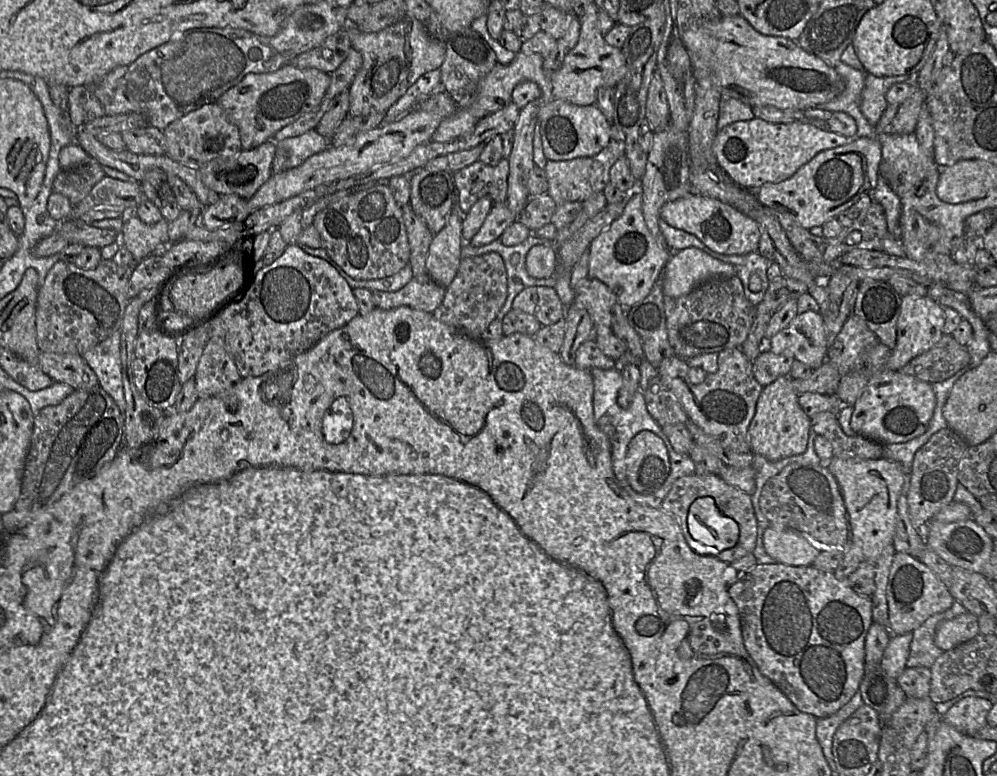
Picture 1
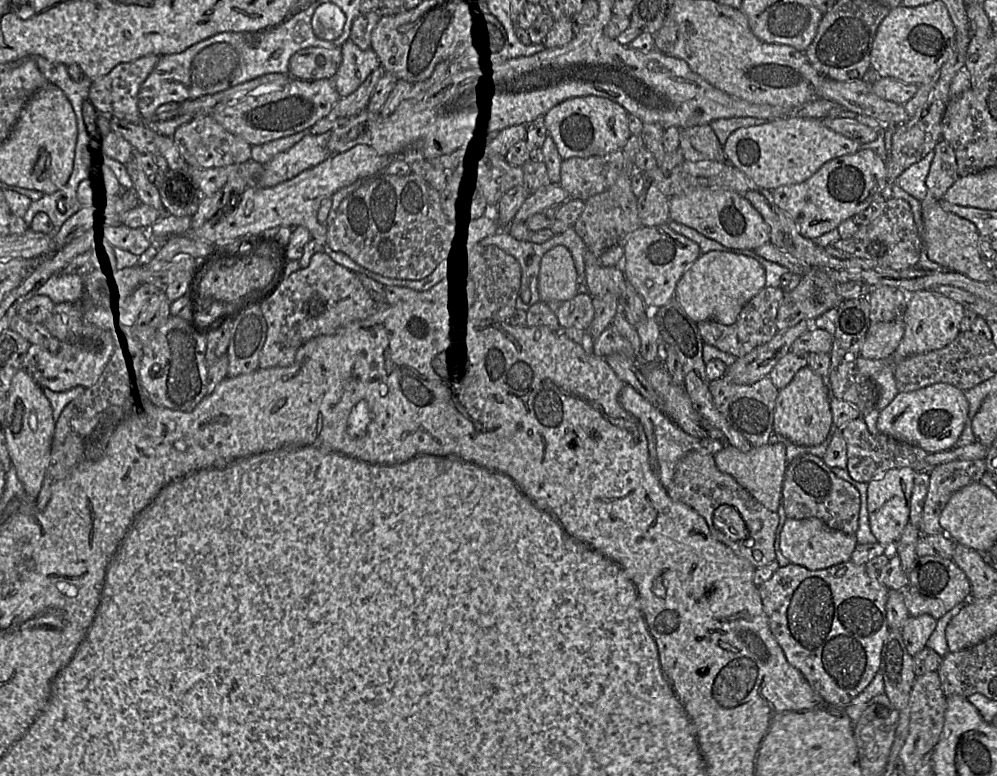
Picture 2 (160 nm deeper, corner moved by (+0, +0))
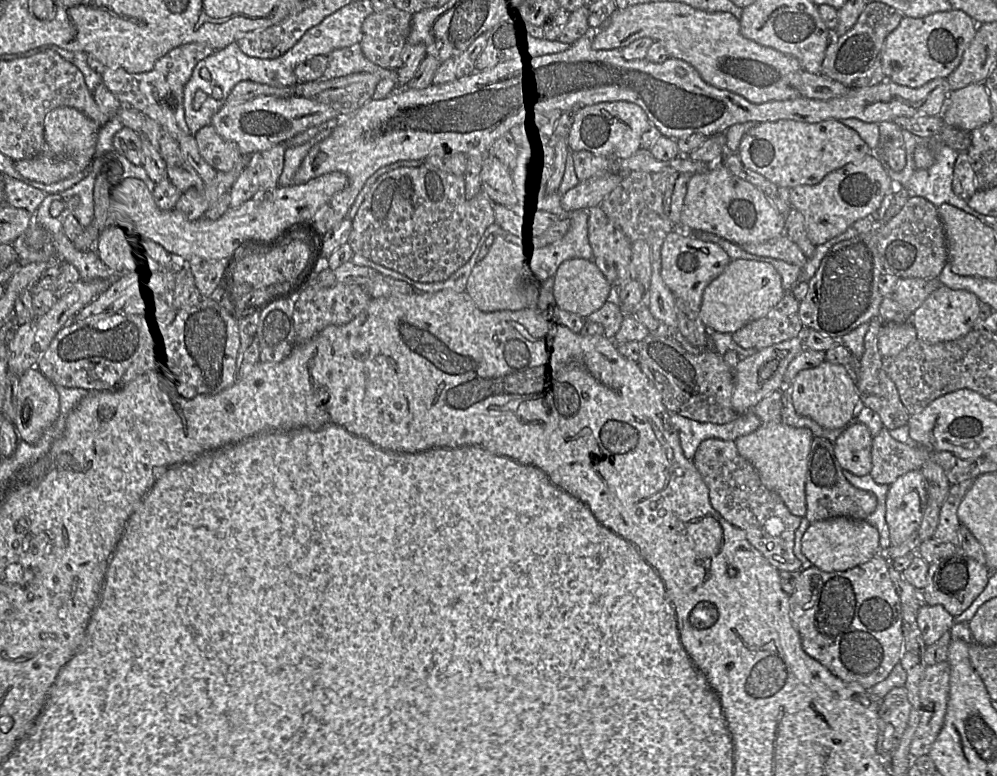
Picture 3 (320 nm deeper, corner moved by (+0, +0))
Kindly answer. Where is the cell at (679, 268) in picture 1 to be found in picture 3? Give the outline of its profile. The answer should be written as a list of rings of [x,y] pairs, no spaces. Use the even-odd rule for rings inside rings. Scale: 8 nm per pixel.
[[[734,259],[705,288],[699,315],[711,330],[734,333],[748,323],[764,317],[786,293],[781,276],[772,265],[761,261]]]

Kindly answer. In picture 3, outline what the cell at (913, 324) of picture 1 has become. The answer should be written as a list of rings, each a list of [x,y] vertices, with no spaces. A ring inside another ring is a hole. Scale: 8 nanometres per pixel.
[[[940,286],[912,312],[910,322],[917,334],[917,341],[937,344],[959,339],[973,330],[974,322],[979,314],[981,301],[966,290],[954,290]]]

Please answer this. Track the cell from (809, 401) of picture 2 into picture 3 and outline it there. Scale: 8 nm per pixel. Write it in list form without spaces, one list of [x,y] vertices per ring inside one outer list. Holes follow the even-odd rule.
[[[824,361],[801,371],[791,382],[792,402],[796,412],[807,416],[824,428],[834,429],[848,424],[857,414],[860,403],[853,373],[845,366]]]

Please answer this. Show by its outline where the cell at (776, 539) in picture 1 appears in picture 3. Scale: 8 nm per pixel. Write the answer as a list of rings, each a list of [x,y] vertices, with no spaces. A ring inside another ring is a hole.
[[[835,517],[810,523],[803,534],[801,546],[813,566],[832,572],[848,570],[874,558],[880,550],[879,540],[877,528],[866,520]]]

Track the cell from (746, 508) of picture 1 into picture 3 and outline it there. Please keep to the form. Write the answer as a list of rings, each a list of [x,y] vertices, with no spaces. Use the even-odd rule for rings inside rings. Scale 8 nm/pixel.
[[[707,439],[699,444],[692,461],[709,489],[712,507],[726,521],[742,529],[751,545],[759,550],[772,566],[779,571],[800,571],[803,568],[794,554],[795,533],[803,518],[793,515],[781,497],[763,485],[756,468],[739,454],[735,441]]]

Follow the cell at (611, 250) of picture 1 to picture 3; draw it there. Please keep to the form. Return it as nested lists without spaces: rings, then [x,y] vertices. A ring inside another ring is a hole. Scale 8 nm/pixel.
[[[677,228],[668,233],[663,242],[661,248],[661,278],[676,298],[682,298],[692,307],[698,308],[705,288],[723,272],[732,259],[719,245],[679,230],[680,228]]]

